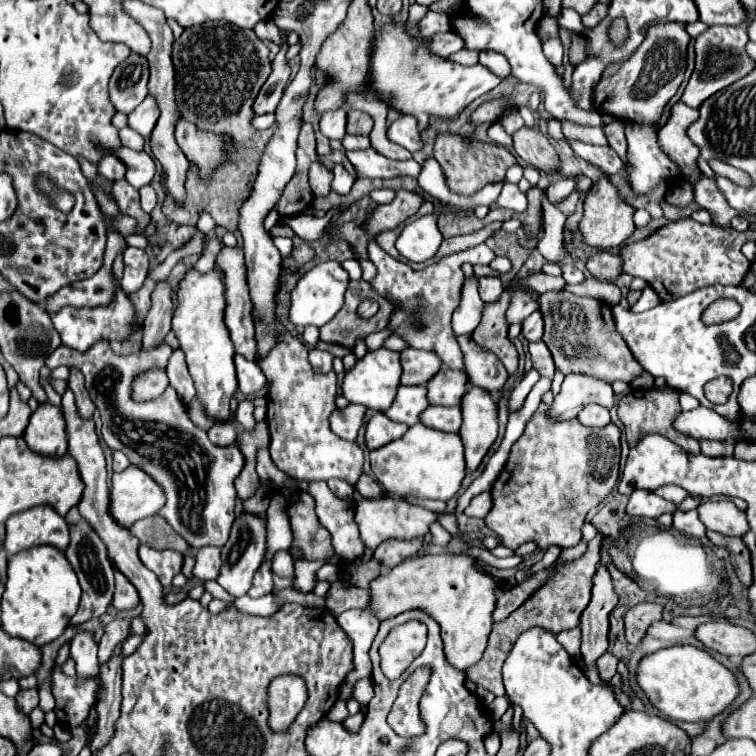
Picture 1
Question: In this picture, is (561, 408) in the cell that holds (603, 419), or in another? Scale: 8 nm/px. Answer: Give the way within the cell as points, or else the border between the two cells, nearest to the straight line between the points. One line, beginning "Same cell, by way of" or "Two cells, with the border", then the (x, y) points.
Two cells, with the border (577, 417), (578, 413), (580, 413), (582, 409), (585, 409), (586, 405), (589, 404), (600, 404), (603, 405), (605, 408), (608, 408), (609, 410)

